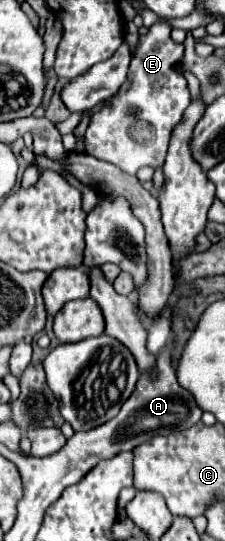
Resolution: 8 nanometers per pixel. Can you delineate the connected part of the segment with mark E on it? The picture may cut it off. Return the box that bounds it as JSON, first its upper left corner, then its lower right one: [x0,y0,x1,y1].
[84,22,190,174]

